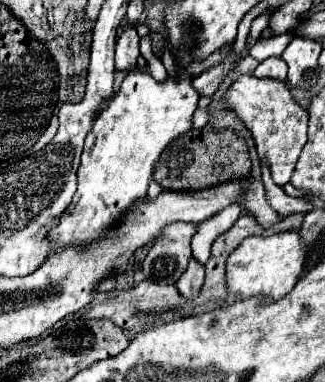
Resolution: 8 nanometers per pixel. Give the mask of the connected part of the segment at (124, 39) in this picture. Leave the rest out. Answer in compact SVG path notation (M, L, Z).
M128 27L120 33L116 41L116 69L118 71L132 71L136 69L136 59L138 59L138 33L134 27Z

